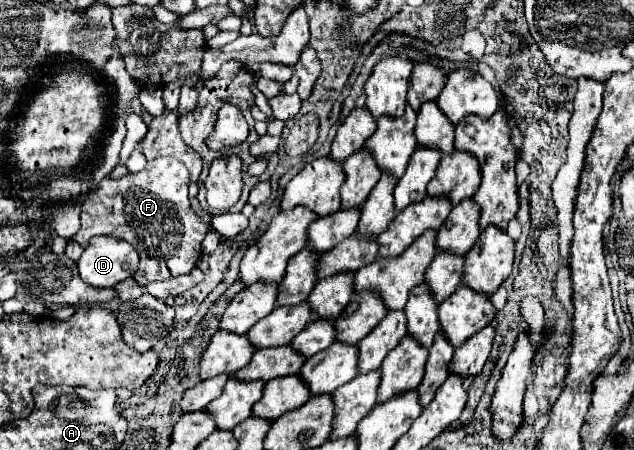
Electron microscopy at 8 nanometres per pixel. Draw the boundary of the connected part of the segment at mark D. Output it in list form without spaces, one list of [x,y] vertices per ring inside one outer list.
[[[107,235],[93,237],[77,261],[81,279],[93,287],[115,287],[119,281],[133,277],[133,273],[137,271],[137,265],[139,265],[139,253],[133,249],[133,245]]]

